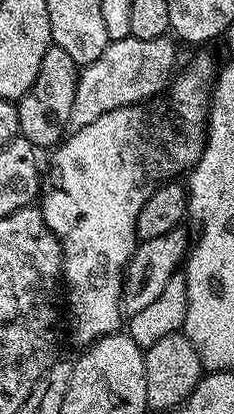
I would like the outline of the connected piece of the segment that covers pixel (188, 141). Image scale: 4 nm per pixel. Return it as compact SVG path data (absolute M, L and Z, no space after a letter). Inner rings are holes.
M199 55L182 71L183 68L169 87L171 111L175 114L179 131L174 131L167 123L155 123L146 106L118 107L109 113L101 113L97 121L89 121L89 125L72 130L54 148L51 164L48 167L46 164L45 178L41 183L41 210L49 229L53 229L63 247L65 307L71 310L71 331L82 345L96 343L101 337L120 330L125 319L121 306L123 272L137 246L135 226L141 205L149 201L151 194L168 176L178 176L175 175L178 171L186 172L194 167L203 152L203 144L207 142L207 116L217 78L217 62L211 55Z

